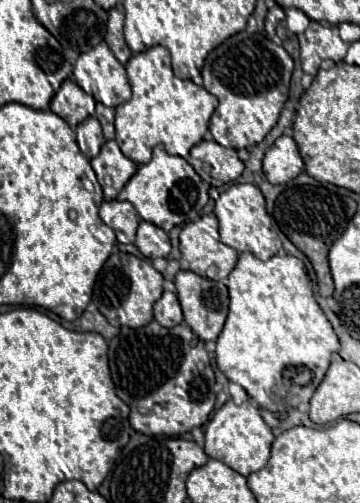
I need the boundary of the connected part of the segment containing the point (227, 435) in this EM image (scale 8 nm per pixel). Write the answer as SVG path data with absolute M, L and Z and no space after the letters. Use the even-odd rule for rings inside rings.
M227 400L213 414L213 418L209 420L209 424L205 428L205 454L209 458L225 462L235 472L249 476L251 472L257 472L267 464L269 448L271 448L273 440L275 440L275 436L273 436L271 428L263 422L257 406L253 406L251 402L235 404L233 400Z

